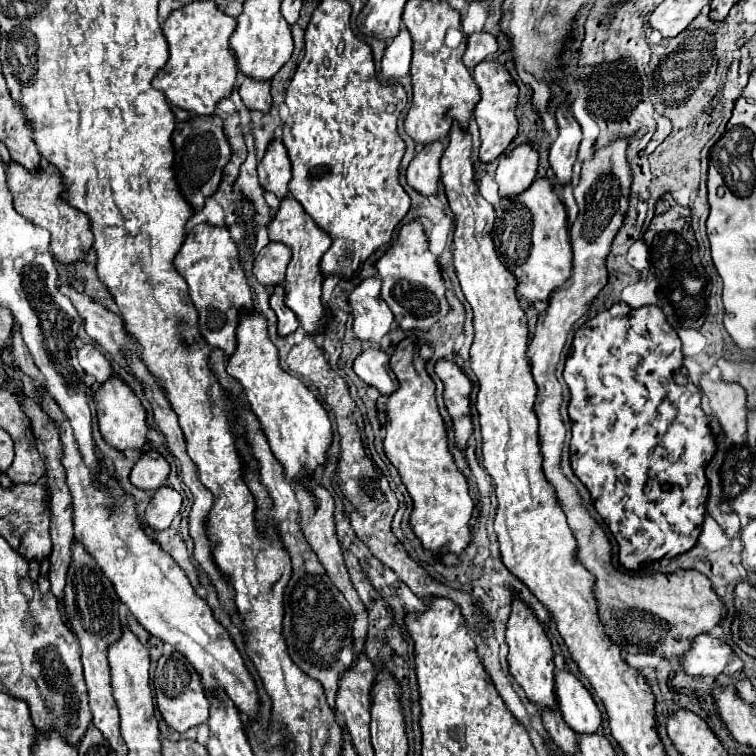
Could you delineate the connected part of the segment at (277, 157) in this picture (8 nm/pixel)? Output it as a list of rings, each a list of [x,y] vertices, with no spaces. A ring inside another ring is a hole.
[[[279,139],[271,141],[257,171],[259,171],[259,185],[263,191],[271,191],[279,199],[289,195],[291,163],[289,163],[287,149],[285,149],[283,141],[279,141]]]

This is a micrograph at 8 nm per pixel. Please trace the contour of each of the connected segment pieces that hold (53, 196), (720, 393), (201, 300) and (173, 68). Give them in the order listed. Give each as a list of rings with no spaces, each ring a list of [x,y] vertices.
[[[13,161],[7,165],[7,187],[13,195],[15,209],[27,217],[33,225],[51,231],[51,253],[53,259],[63,265],[73,265],[89,255],[91,249],[91,225],[87,225],[87,217],[83,213],[75,213],[69,205],[59,201],[59,193],[63,191],[63,183],[59,181],[59,173],[27,173],[27,169],[15,165]]]
[[[701,375],[699,387],[707,395],[709,405],[715,411],[727,439],[733,445],[747,443],[747,425],[745,425],[747,393],[745,389],[739,383],[727,383],[723,379],[713,381],[707,375]]]
[[[207,223],[195,225],[175,257],[175,267],[189,285],[189,297],[193,305],[197,305],[201,335],[213,349],[223,349],[225,357],[229,359],[237,347],[235,333],[239,325],[239,313],[243,309],[255,309],[253,293],[239,261],[239,249],[229,237],[229,229]]]
[[[193,1],[175,9],[163,23],[163,33],[169,43],[169,61],[155,75],[153,87],[163,91],[171,105],[185,109],[193,115],[213,115],[221,99],[233,91],[237,77],[235,57],[227,49],[237,21],[211,1]]]

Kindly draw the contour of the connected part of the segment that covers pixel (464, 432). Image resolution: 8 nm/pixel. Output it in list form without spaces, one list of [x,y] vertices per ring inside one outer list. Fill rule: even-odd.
[[[441,359],[435,365],[435,373],[445,385],[445,407],[449,417],[453,419],[455,445],[459,449],[467,449],[467,441],[473,435],[473,423],[471,423],[473,383],[457,363],[451,363],[447,359]]]

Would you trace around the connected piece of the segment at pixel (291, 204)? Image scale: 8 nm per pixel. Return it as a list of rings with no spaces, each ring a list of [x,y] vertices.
[[[287,197],[287,201],[281,201],[281,209],[273,217],[273,221],[267,225],[269,229],[269,239],[279,241],[287,245],[293,251],[293,259],[287,267],[287,281],[285,281],[285,303],[287,307],[295,313],[301,329],[305,335],[315,337],[319,333],[325,333],[327,323],[331,321],[333,313],[323,305],[321,301],[321,283],[323,283],[323,273],[321,273],[321,257],[323,253],[331,247],[331,237],[307,217],[303,207],[293,199]]]

